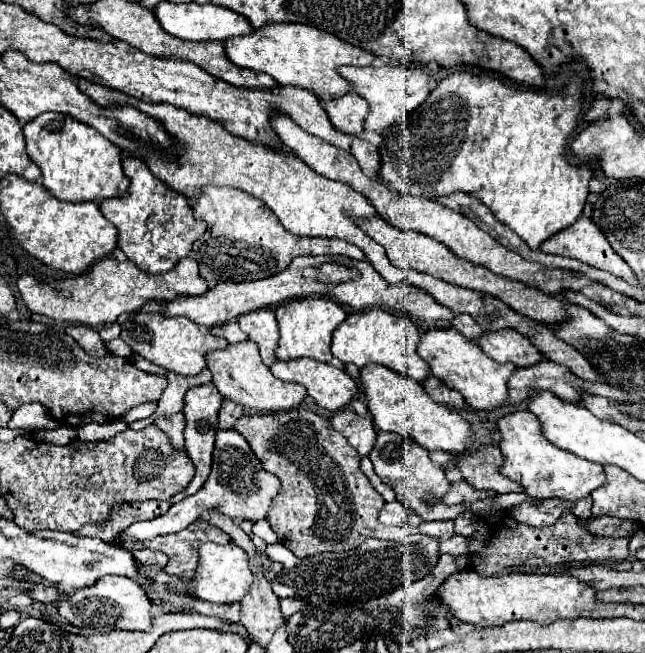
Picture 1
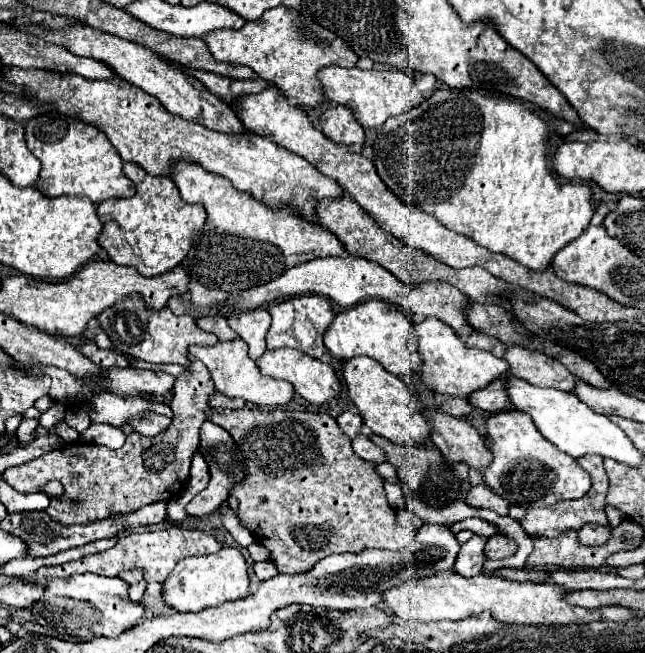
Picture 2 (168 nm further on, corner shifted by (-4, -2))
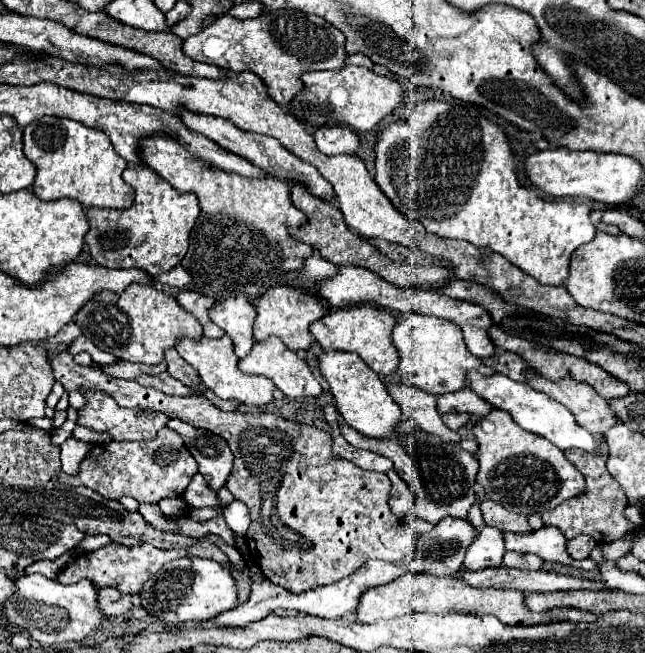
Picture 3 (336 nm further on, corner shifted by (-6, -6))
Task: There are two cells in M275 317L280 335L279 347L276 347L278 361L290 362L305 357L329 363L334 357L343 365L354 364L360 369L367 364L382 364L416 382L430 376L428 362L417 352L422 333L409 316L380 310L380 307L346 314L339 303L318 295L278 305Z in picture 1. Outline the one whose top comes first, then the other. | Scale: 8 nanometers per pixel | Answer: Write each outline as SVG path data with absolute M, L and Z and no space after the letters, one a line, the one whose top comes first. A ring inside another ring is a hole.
M311 296L282 303L275 308L275 317L279 325L279 347L276 347L278 361L290 362L298 358L311 358L329 363L333 360L331 343L333 332L347 318L342 306L332 299Z
M380 307L348 314L345 321L333 332L331 352L343 365L354 364L362 369L367 364L382 364L416 382L421 382L430 376L430 367L417 352L417 345L422 337L417 326L416 321L409 316L380 310Z

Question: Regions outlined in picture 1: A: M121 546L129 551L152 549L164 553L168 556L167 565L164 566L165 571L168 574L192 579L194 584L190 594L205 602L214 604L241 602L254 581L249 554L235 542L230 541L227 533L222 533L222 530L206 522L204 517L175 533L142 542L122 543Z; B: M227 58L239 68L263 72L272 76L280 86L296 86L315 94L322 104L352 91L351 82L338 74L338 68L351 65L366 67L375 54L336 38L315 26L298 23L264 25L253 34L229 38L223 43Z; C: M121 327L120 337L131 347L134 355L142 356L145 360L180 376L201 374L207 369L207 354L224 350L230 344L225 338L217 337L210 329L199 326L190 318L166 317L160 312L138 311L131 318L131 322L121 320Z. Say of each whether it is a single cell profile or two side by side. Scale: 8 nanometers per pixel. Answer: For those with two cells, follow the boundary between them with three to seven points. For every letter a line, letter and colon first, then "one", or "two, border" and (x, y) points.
A: two, border (230, 541), (205, 541), (198, 548), (198, 563), (191, 575), (192, 578)
B: one
C: one

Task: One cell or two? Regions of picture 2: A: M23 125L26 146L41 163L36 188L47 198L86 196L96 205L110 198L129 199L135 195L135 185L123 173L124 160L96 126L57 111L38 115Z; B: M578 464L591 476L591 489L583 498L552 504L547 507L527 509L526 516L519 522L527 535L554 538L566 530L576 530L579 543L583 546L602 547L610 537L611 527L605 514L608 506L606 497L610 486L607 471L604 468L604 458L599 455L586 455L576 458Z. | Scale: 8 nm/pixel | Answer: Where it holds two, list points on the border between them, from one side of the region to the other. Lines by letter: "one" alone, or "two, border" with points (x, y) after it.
A: one
B: two, border (607, 526), (588, 522), (577, 531)

